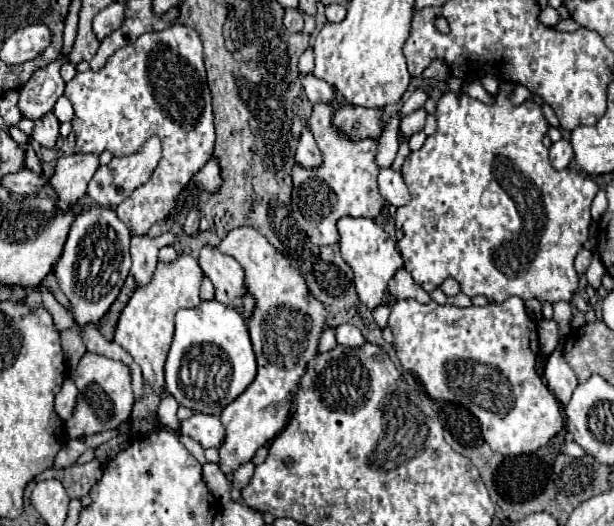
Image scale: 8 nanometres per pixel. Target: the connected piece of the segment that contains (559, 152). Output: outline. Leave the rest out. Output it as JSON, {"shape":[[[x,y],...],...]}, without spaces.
{"shape":[[[560,139],[558,143],[552,143],[552,147],[550,147],[550,163],[552,163],[554,169],[560,171],[560,169],[568,167],[572,157],[574,157],[574,151],[572,151],[570,141]]]}

